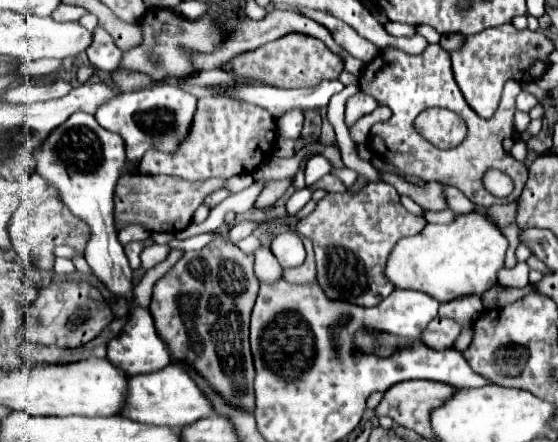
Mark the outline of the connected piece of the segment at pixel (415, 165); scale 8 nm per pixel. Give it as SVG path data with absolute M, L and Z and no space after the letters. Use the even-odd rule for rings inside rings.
M430 44L422 54L406 54L396 48L382 50L372 62L364 66L364 72L358 80L360 90L372 98L380 106L388 106L392 110L392 116L386 122L376 122L376 126L370 128L368 136L368 148L372 154L386 158L392 162L400 172L406 176L416 176L420 180L436 180L446 186L454 186L462 190L472 202L488 208L492 204L510 204L518 200L518 196L524 190L528 168L524 164L518 164L512 156L508 156L502 148L502 140L514 136L514 112L516 112L516 96L522 90L518 82L508 82L502 94L502 102L496 110L496 114L490 120L482 120L472 108L466 104L454 76L452 76L452 64L450 54L440 44ZM426 108L448 108L456 112L468 126L468 134L464 142L460 142L456 148L440 150L432 146L428 140L424 140L414 128L414 118L426 110ZM488 168L498 168L506 172L514 180L514 192L508 198L496 198L488 194L482 186L482 174Z

